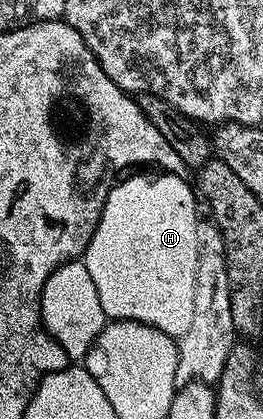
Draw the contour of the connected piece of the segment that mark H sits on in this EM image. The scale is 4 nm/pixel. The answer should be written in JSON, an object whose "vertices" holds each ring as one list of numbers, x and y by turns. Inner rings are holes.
{"vertices":[[133,173,125,177,130,179,122,178,114,182,107,201,101,206,101,216,91,241,83,252,83,262,99,293,103,313,109,321,141,322,161,330,178,347,179,358,185,355,185,351,189,351,189,347,185,347,189,339,193,339,193,351,197,351,197,339,201,339,201,343,213,343,213,347,205,347,205,351,217,351,217,343,225,343,225,339,229,339,231,322,231,301,221,230,216,223,206,218,203,211,201,216,197,208,198,196,190,184,189,188,181,180,180,174,137,174,141,173]]}

